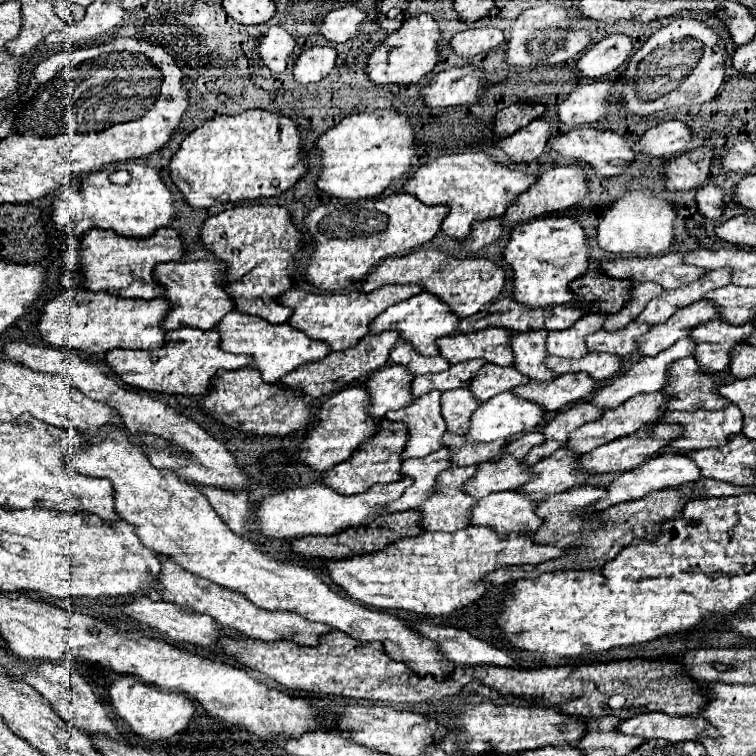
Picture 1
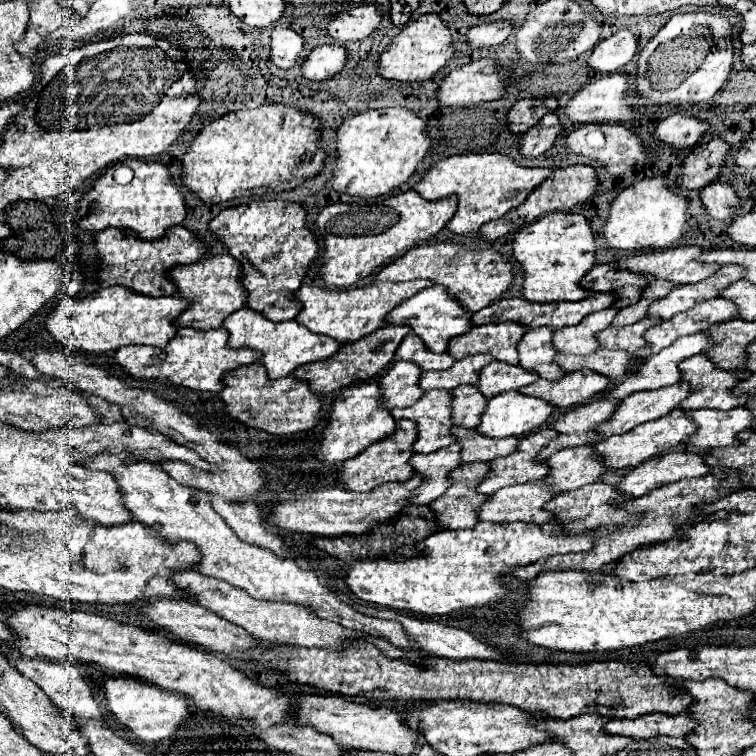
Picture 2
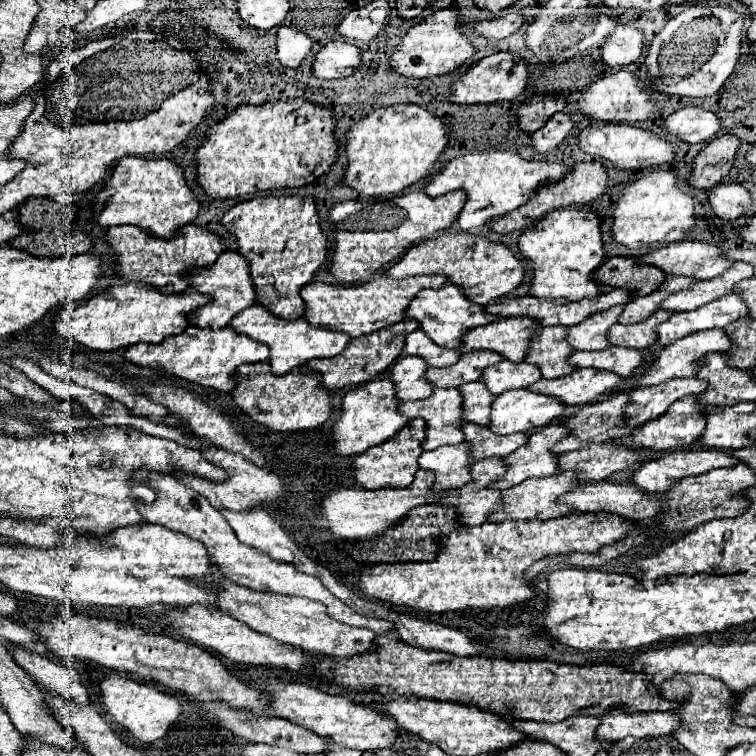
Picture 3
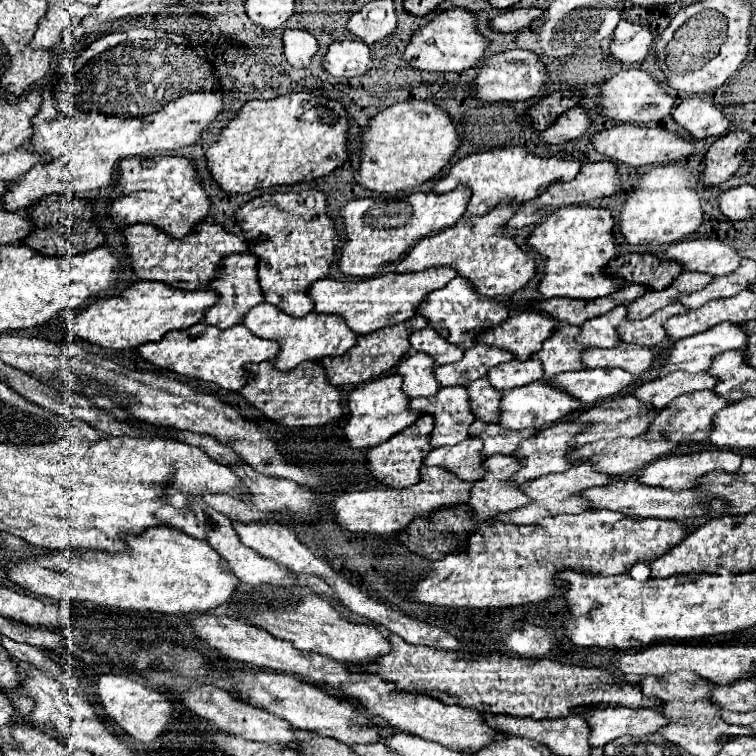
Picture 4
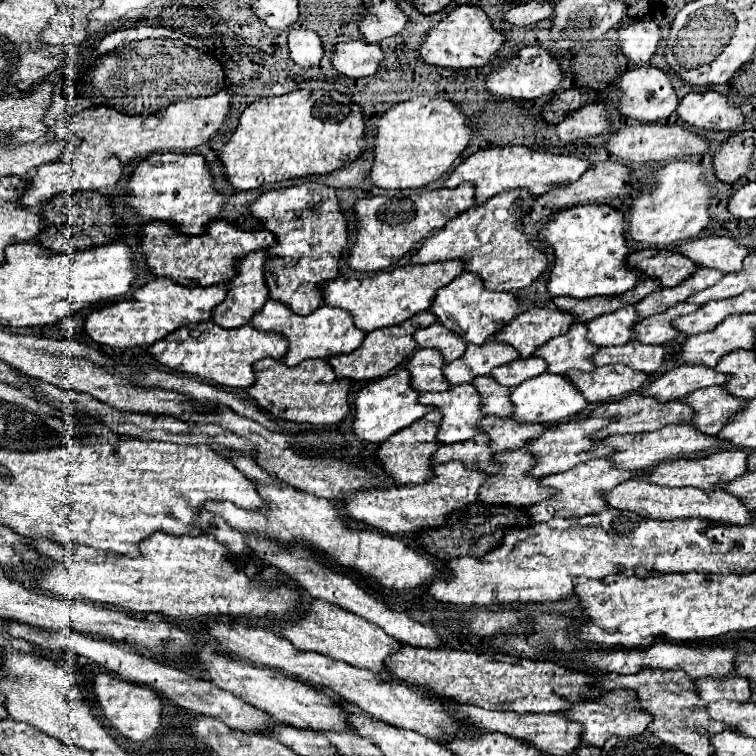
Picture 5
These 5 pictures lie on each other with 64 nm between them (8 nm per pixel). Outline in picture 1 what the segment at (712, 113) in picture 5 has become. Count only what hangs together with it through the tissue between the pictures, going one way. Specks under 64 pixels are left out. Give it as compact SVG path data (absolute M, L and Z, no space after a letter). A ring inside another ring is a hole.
M664 120L652 126L636 144L636 152L648 156L676 156L692 142L692 128L682 120Z

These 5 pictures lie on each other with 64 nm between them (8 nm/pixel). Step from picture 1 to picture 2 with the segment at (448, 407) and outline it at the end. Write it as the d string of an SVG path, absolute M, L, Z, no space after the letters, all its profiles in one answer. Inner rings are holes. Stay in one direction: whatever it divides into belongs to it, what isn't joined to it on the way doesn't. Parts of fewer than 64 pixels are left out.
M460 386L456 390L452 390L452 420L458 426L466 426L466 428L478 428L480 424L480 416L486 408L488 398L484 394L480 394L480 390L476 386Z

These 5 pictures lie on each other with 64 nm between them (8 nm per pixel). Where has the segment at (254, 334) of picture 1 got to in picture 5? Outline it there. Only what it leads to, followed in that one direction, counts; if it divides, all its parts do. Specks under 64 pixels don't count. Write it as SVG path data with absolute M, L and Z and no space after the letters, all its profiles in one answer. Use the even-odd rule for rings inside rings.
M268 300L264 304L264 310L260 314L256 314L252 324L258 330L280 332L290 340L288 352L284 356L284 364L288 364L288 366L296 366L308 358L330 358L336 354L348 354L348 352L356 350L366 336L366 332L356 328L352 314L348 310L336 308L336 306L322 306L308 316L298 316L286 304L280 304L276 300Z

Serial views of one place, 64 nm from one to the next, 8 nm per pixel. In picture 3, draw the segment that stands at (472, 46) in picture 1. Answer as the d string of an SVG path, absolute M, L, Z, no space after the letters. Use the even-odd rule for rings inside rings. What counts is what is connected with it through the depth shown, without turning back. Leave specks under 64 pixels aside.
M506 14L502 18L494 20L482 20L476 24L476 30L486 36L488 40L502 40L516 32L518 28L524 26L524 16L522 14Z

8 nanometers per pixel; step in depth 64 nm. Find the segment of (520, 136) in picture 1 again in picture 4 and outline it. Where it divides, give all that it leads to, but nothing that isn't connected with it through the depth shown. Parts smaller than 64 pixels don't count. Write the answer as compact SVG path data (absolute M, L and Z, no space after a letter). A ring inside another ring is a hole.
M576 106L576 108L570 108L568 112L564 112L552 128L548 128L540 134L540 138L548 144L568 142L568 140L576 140L576 138L588 134L588 130L592 126L594 126L594 120L590 118L590 112L582 106Z

